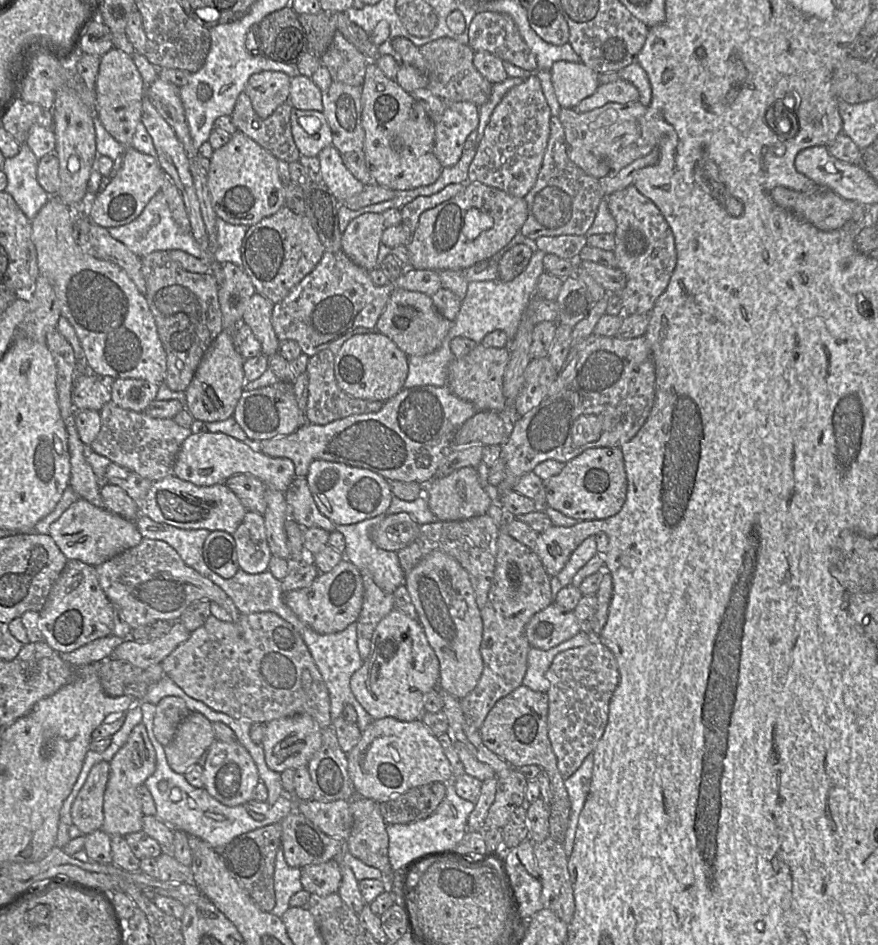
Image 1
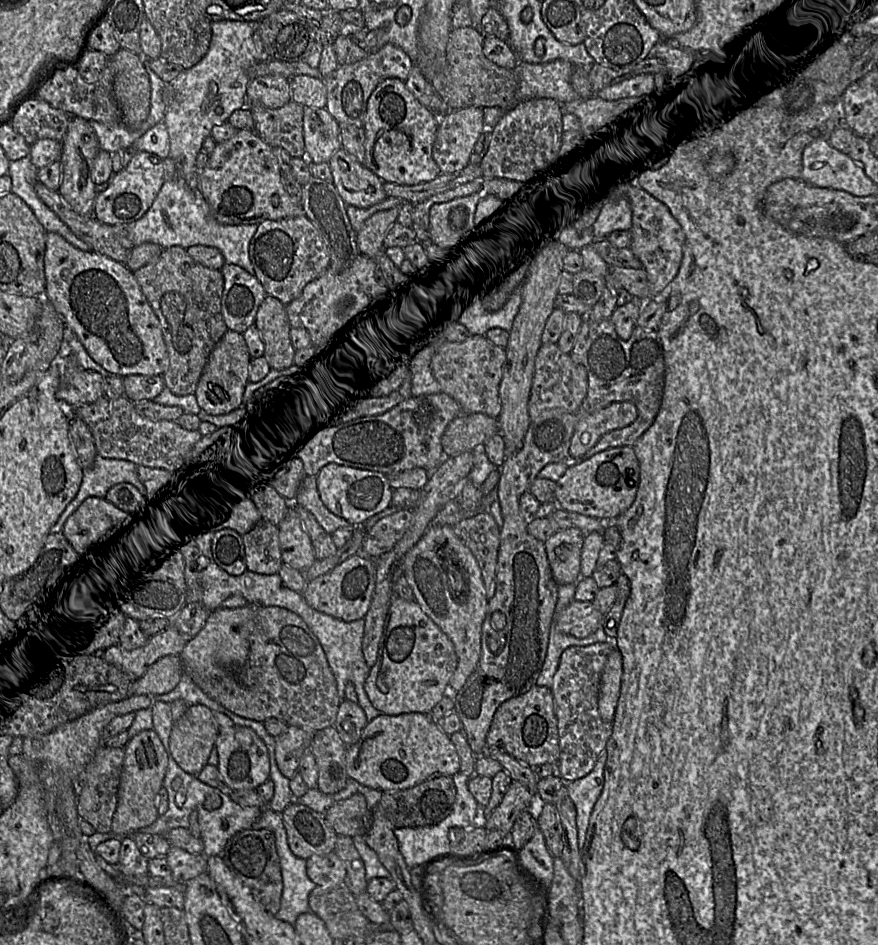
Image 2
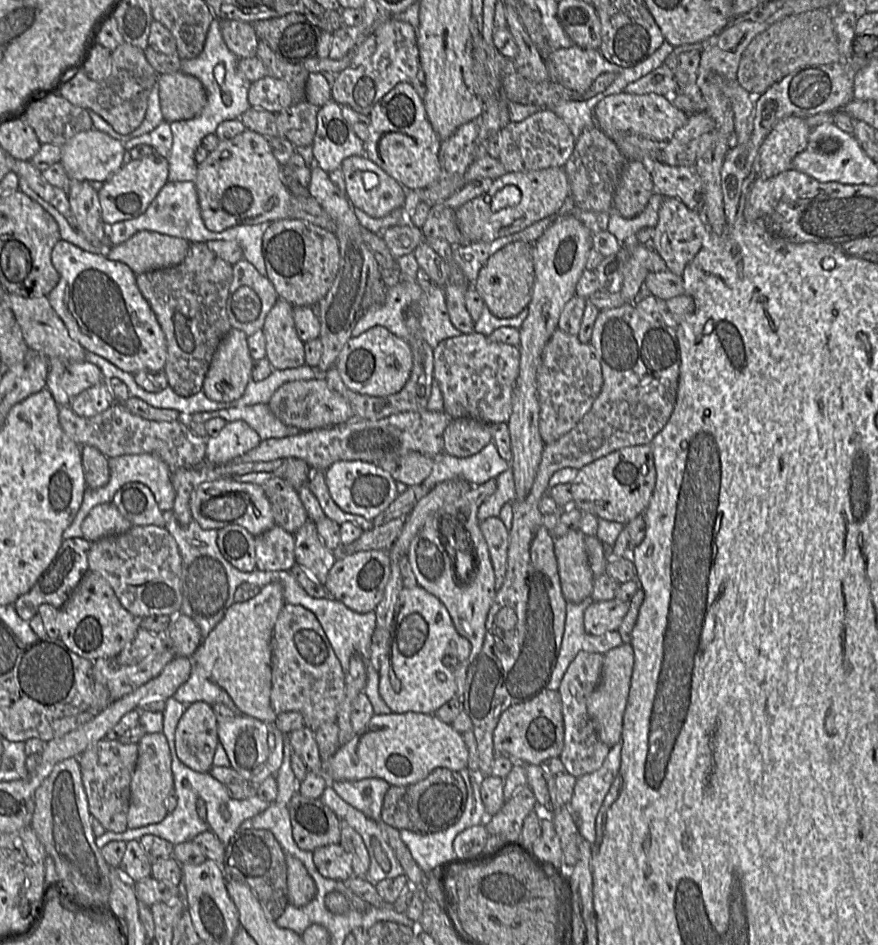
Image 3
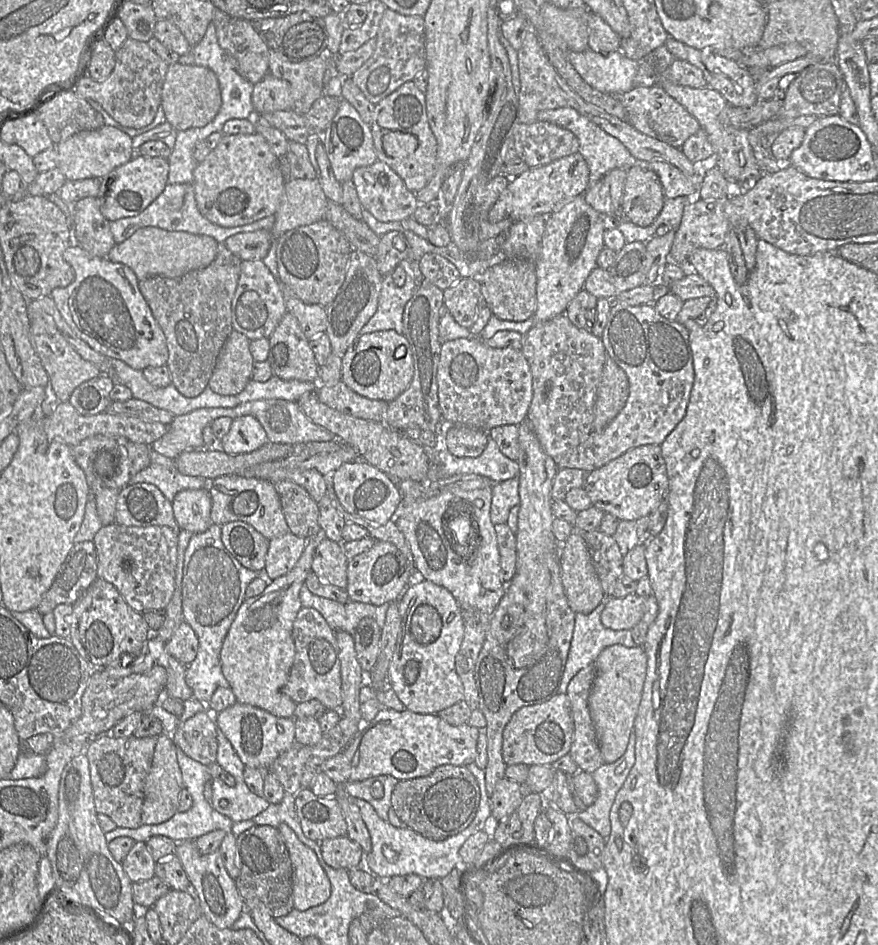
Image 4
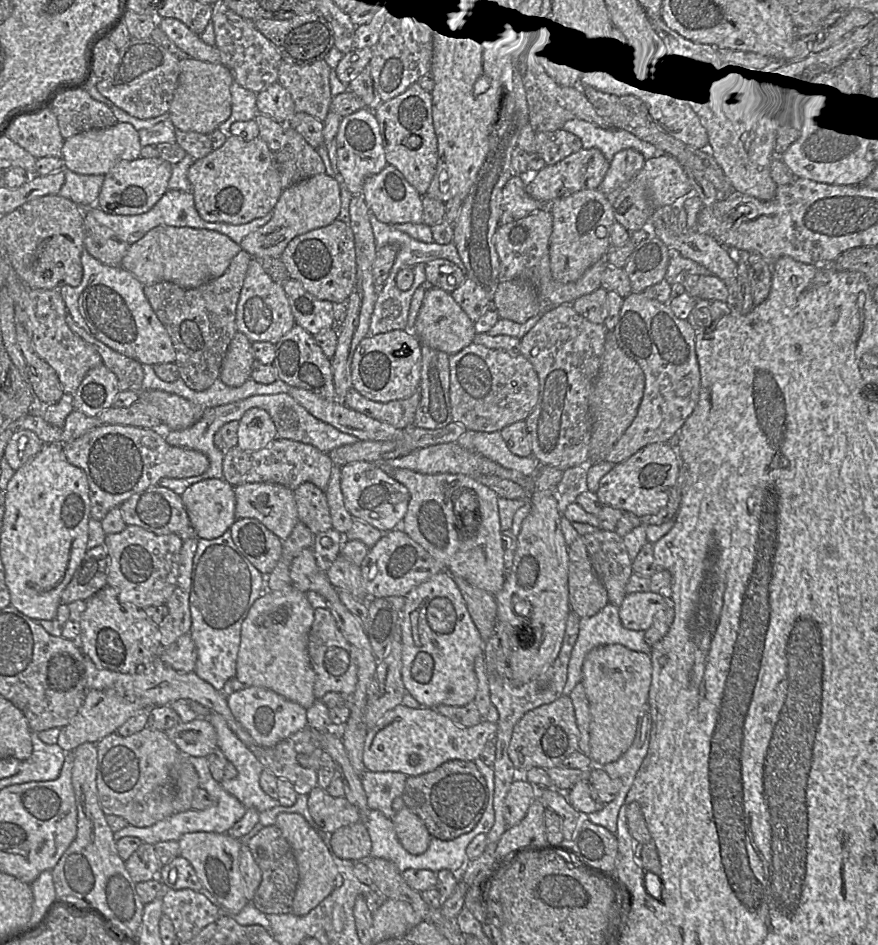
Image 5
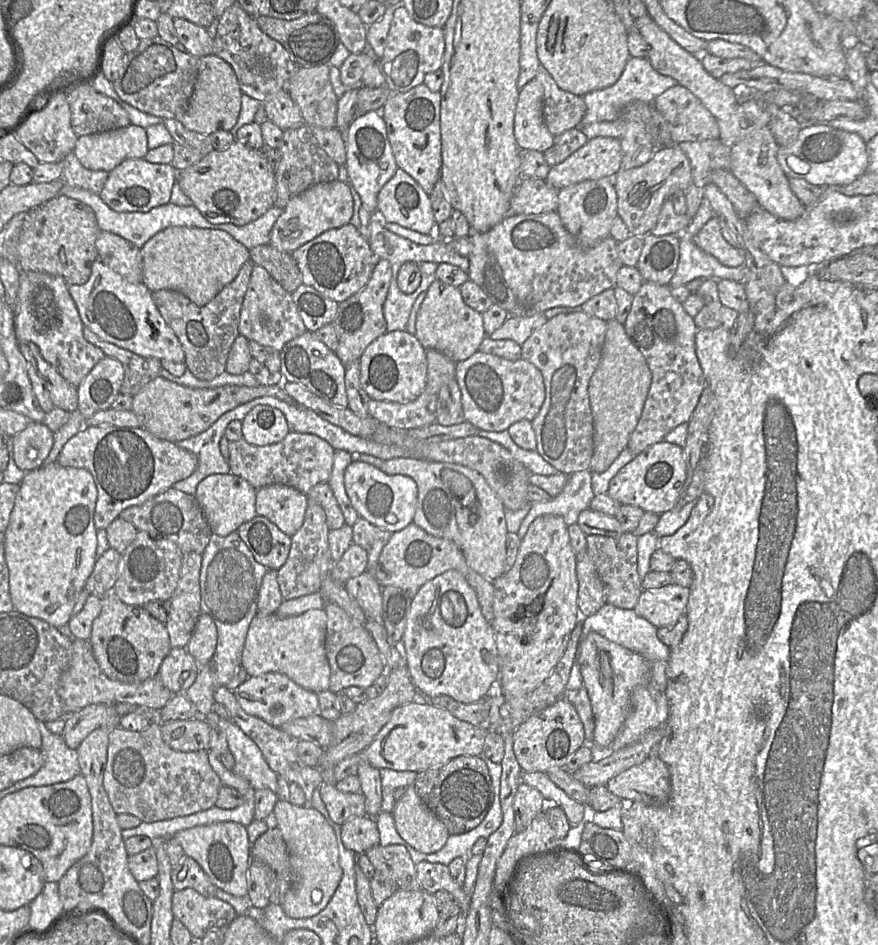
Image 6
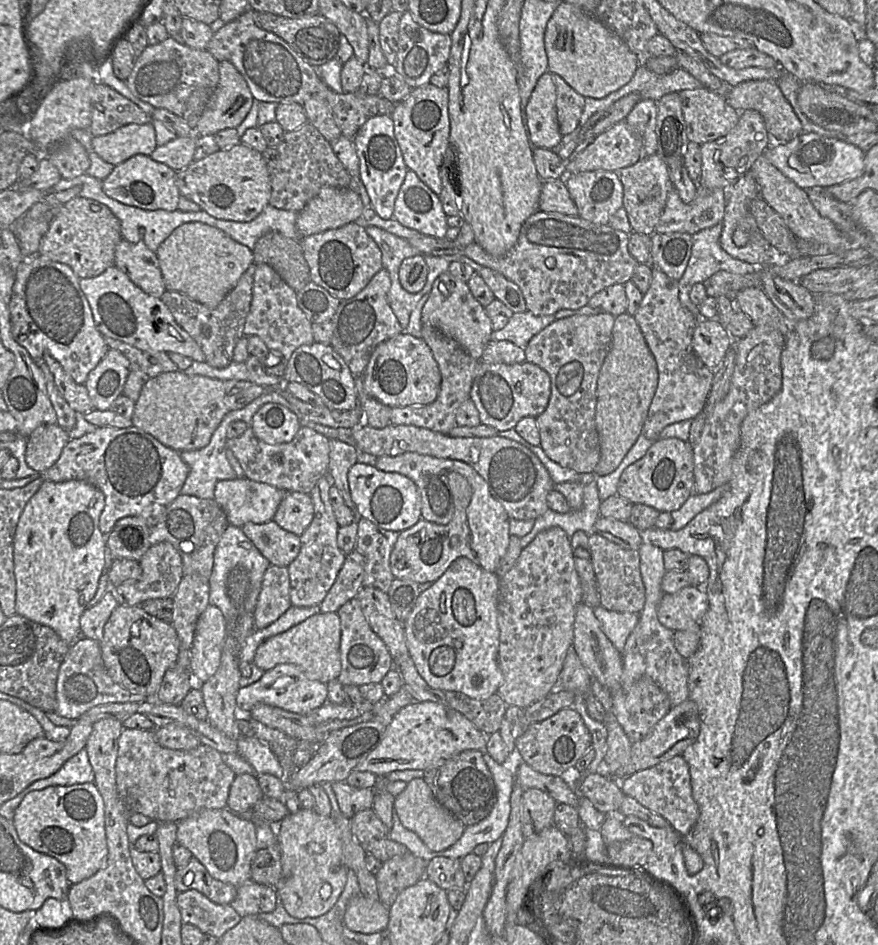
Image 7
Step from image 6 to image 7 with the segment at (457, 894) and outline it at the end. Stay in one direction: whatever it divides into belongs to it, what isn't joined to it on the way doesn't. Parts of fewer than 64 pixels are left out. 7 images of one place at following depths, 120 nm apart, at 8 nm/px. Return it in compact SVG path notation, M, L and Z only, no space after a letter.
M435 857L427 862L425 876L444 890L467 889L460 859Z

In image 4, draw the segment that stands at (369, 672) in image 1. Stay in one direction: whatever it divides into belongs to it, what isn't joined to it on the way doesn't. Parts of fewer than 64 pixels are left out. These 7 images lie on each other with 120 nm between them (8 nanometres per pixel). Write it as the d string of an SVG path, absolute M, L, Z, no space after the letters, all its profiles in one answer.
M420 575L400 596L399 614L400 630L389 665L389 681L407 710L437 714L464 700L463 684L455 665L464 637L464 620L455 597Z

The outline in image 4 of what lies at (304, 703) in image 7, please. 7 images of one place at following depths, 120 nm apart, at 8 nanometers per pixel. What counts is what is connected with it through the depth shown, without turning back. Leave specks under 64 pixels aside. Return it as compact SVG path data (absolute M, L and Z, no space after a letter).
M236 702L218 713L216 725L231 742L247 768L268 770L272 762L295 742L295 719L283 718L249 704Z

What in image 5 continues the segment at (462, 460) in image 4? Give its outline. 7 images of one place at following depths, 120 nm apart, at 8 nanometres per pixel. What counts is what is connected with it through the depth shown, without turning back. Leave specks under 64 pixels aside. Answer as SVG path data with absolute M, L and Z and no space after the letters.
M467 431L457 442L467 450L478 452L499 465L526 476L533 476L541 465L533 455L519 457L513 454L500 431Z

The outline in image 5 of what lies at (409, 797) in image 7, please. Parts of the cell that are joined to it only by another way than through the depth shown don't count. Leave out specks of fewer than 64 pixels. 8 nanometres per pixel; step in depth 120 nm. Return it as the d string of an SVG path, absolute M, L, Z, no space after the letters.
M408 807L396 812L392 821L400 842L408 852L419 855L428 849L432 836L422 820Z

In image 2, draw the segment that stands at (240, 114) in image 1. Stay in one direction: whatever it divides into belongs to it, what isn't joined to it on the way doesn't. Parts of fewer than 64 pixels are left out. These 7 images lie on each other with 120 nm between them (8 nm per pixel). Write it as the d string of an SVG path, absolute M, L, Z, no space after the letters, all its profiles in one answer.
M290 101L277 109L250 103L246 107L253 116L253 131L268 145L285 149L292 158L306 157L303 105Z

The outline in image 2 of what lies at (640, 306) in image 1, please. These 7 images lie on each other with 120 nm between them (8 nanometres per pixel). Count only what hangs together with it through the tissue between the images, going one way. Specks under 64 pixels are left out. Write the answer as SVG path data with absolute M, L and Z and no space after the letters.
M640 185L629 189L632 206L631 244L629 248L642 263L649 282L651 297L660 294L676 277L681 266L685 233L669 208Z

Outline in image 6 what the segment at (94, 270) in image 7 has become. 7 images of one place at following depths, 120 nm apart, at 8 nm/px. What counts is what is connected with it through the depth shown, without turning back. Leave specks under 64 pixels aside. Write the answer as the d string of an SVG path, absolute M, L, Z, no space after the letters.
M59 194L42 205L25 212L28 212L28 215L23 223L18 243L20 272L34 271L58 276L63 278L68 285L85 284L91 276L93 262L98 259L95 242L101 231L91 207L76 199Z

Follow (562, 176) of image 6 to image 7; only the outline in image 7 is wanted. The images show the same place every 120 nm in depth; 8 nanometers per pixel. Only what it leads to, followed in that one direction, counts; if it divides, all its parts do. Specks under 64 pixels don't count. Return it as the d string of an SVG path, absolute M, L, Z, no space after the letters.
M620 121L593 141L573 160L567 160L566 176L586 171L616 171L631 166L643 158L640 137Z

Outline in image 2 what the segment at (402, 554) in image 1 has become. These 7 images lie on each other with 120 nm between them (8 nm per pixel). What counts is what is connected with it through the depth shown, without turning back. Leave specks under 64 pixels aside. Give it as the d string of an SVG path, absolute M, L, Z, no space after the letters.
M488 511L480 512L452 526L455 534L469 548L481 570L488 599L495 594L500 547L500 528Z

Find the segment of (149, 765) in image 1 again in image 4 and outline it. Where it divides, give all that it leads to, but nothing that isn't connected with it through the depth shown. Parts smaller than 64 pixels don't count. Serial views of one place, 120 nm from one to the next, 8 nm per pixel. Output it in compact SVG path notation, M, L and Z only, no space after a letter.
M163 733L157 737L151 767L144 782L142 825L157 825L172 818L178 812L179 797L183 789L182 773L177 760L177 746L171 734Z

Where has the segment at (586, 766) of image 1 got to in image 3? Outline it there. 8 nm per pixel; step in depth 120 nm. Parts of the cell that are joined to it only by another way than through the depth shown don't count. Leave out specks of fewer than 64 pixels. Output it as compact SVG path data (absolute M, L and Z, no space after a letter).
M621 743L610 748L602 766L577 778L569 803L581 836L590 844L595 840L595 822L621 763Z

